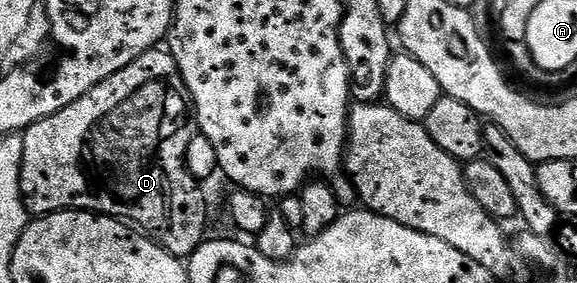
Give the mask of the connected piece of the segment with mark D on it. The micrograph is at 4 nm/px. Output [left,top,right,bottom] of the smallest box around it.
[19,48,207,259]

